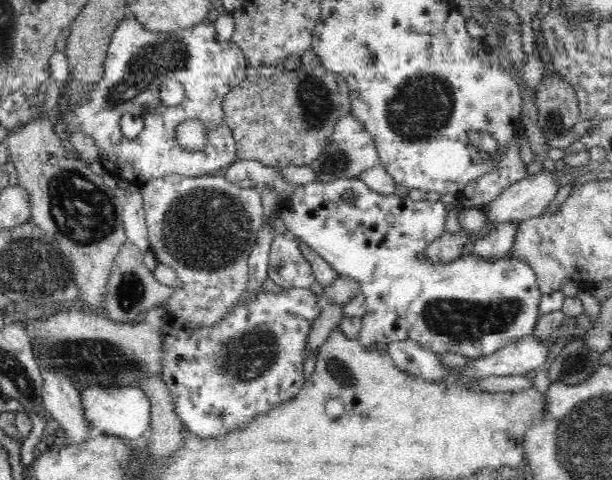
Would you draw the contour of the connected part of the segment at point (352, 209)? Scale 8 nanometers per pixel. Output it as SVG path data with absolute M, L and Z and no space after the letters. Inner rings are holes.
M337 179L334 182L315 182L315 184L307 186L299 185L293 197L279 207L277 214L280 215L290 233L298 236L305 244L308 244L323 260L333 267L333 270L337 271L337 274L354 278L359 283L358 292L365 295L368 309L362 316L362 329L358 340L367 347L372 348L378 344L388 345L390 342L411 339L418 342L425 350L430 350L436 355L445 354L445 352L455 352L455 354L462 354L467 358L473 359L481 356L491 356L496 350L533 334L533 330L535 330L537 312L539 312L539 303L543 294L541 294L533 269L525 261L511 259L509 255L496 261L483 261L477 259L477 255L471 254L468 257L459 257L453 262L432 263L424 257L427 247L432 242L438 241L446 233L445 221L447 220L448 212L447 207L441 201L413 201L410 197L396 196L396 194L393 194L393 196L381 196L377 195L377 192L372 192L361 179ZM345 190L353 190L355 195L353 204L343 200Z

